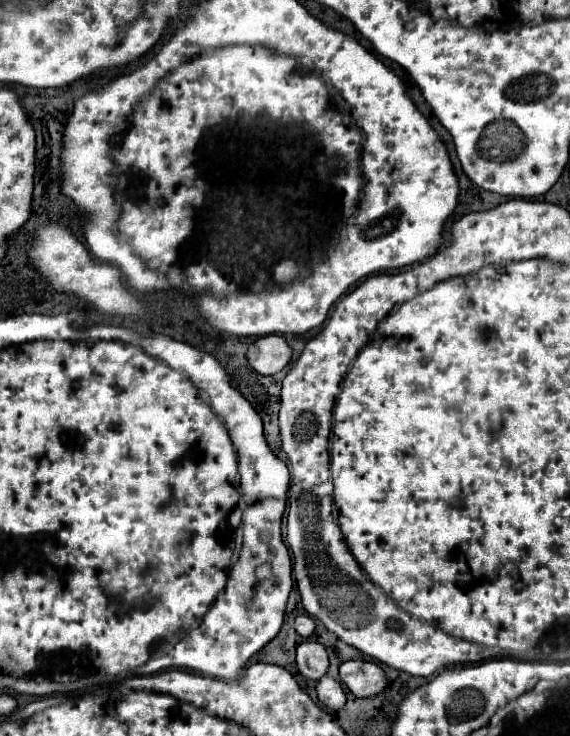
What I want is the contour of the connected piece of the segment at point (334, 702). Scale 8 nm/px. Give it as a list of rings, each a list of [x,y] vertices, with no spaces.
[[[324,675],[318,681],[316,691],[318,691],[318,699],[332,711],[340,711],[346,705],[346,693],[344,693],[342,685],[328,675]]]

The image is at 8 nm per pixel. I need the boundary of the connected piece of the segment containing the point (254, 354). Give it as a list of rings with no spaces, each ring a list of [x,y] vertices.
[[[266,335],[266,337],[258,337],[248,347],[246,357],[250,367],[260,375],[274,375],[290,363],[292,349],[280,335]]]

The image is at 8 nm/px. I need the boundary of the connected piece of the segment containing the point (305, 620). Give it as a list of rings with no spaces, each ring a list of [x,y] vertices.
[[[298,615],[294,627],[296,627],[296,633],[302,637],[310,637],[314,633],[314,621],[308,615]]]

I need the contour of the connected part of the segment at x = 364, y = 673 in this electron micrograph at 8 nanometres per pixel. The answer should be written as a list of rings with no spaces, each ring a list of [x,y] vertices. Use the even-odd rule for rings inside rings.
[[[346,661],[340,665],[340,681],[356,697],[374,697],[386,689],[386,675],[378,663]]]

